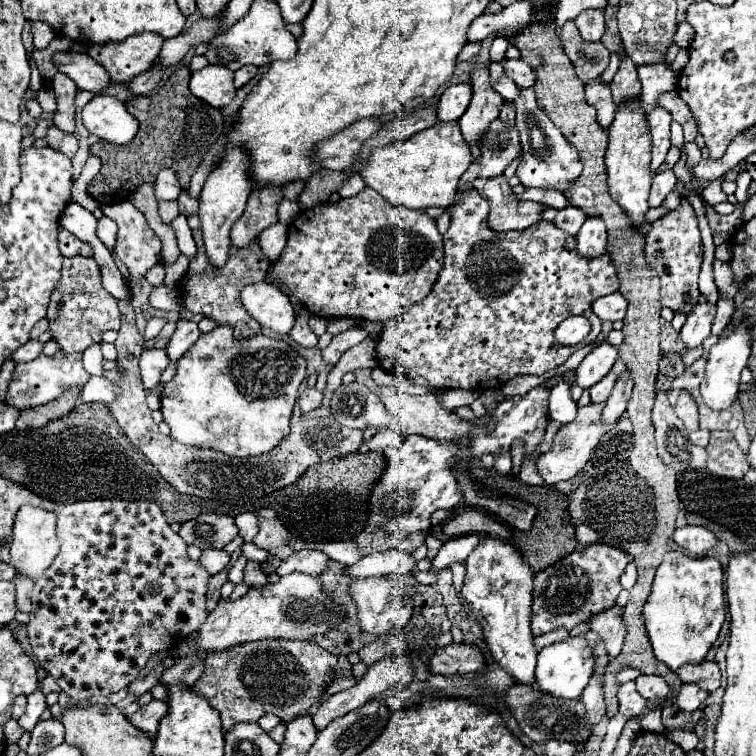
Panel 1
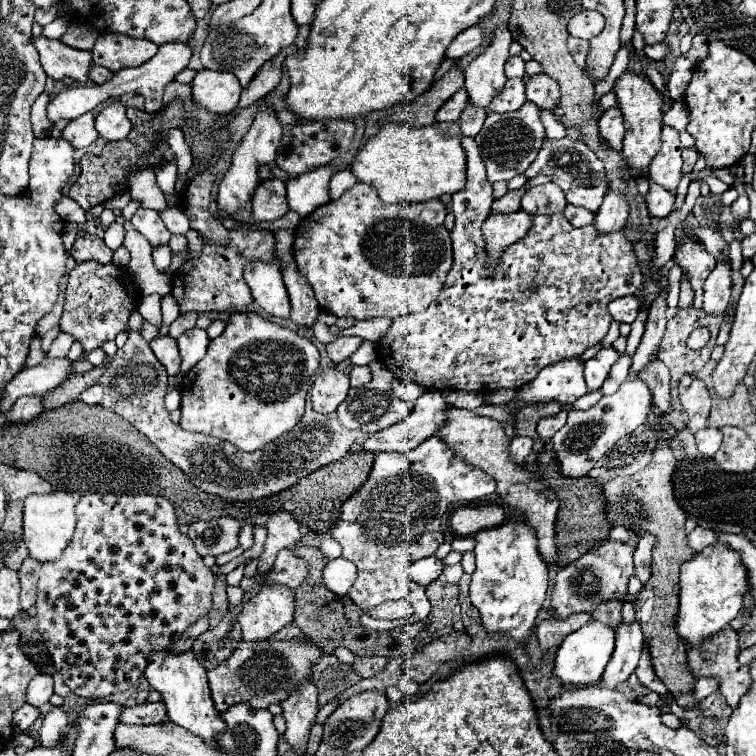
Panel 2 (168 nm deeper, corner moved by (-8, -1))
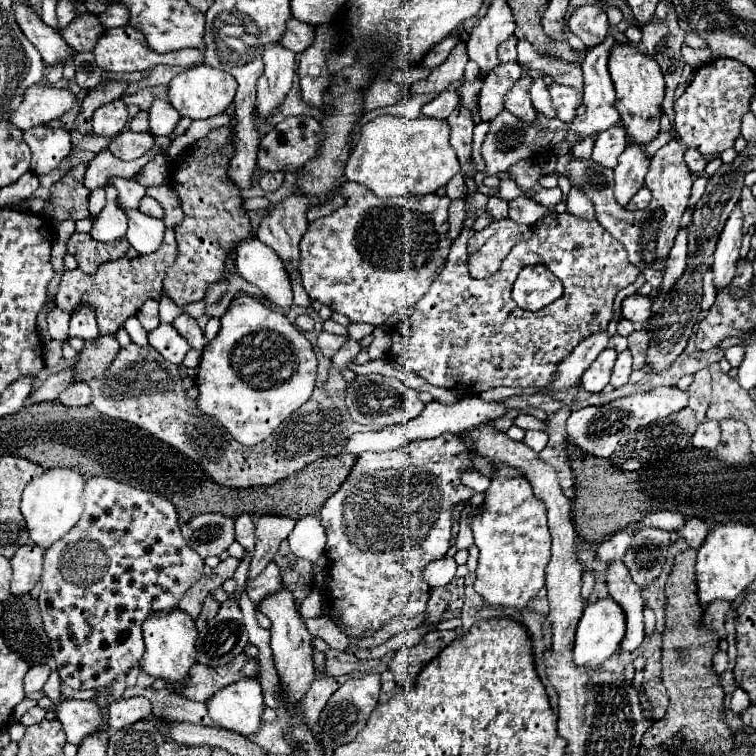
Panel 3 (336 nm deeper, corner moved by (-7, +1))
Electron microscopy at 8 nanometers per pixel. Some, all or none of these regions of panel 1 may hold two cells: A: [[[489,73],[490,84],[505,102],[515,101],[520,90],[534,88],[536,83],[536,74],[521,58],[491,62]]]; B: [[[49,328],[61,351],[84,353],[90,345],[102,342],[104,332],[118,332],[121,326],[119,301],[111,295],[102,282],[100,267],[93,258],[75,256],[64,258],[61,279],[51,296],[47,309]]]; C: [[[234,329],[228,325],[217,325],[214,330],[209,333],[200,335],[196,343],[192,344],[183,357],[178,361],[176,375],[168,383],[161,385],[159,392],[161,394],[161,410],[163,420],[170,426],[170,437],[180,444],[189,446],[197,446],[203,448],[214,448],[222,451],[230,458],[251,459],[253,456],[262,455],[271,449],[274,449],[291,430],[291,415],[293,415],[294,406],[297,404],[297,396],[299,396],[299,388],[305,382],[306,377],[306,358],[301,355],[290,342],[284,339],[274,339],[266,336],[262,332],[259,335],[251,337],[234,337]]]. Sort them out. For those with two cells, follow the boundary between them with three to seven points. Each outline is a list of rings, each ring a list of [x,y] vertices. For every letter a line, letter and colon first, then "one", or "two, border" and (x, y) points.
A: two, border (500, 62), (505, 74), (520, 89)
B: one
C: one

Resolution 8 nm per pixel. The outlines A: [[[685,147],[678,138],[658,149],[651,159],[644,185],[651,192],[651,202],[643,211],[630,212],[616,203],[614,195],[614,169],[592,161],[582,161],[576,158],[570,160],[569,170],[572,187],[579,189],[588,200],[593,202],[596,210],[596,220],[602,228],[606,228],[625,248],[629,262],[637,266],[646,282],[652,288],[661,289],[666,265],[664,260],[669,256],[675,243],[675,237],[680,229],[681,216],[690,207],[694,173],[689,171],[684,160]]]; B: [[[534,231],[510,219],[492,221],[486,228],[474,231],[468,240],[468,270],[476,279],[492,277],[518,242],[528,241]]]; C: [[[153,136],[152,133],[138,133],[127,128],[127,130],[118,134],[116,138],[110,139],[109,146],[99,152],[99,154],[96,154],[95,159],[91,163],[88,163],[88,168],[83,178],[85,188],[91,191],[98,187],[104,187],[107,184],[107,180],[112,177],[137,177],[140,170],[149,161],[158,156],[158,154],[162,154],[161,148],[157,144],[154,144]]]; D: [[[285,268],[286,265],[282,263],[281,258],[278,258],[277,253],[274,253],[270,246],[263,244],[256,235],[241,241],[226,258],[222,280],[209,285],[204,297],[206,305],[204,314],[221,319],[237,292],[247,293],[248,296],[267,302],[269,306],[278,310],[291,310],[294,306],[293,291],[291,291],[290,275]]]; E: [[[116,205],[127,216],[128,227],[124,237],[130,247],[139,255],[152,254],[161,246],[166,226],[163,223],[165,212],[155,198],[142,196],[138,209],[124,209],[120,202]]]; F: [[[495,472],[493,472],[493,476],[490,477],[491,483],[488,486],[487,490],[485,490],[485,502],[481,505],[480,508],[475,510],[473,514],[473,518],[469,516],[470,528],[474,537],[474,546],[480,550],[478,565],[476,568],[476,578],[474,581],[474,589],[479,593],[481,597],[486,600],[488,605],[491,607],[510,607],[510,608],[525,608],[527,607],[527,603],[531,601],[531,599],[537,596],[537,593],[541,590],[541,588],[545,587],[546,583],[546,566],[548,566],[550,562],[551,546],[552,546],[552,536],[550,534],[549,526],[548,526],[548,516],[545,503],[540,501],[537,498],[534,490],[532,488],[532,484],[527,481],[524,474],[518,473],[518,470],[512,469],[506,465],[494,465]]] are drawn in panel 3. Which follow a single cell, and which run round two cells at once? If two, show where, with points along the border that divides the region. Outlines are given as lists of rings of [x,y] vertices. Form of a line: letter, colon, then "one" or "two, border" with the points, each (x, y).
A: one
B: one
C: two, border (153, 142), (149, 149), (139, 157), (129, 160), (116, 157), (106, 149)
D: two, border (233, 250), (235, 270), (245, 280), (254, 284), (267, 301)
E: two, border (137, 209), (142, 213), (161, 219)
F: one

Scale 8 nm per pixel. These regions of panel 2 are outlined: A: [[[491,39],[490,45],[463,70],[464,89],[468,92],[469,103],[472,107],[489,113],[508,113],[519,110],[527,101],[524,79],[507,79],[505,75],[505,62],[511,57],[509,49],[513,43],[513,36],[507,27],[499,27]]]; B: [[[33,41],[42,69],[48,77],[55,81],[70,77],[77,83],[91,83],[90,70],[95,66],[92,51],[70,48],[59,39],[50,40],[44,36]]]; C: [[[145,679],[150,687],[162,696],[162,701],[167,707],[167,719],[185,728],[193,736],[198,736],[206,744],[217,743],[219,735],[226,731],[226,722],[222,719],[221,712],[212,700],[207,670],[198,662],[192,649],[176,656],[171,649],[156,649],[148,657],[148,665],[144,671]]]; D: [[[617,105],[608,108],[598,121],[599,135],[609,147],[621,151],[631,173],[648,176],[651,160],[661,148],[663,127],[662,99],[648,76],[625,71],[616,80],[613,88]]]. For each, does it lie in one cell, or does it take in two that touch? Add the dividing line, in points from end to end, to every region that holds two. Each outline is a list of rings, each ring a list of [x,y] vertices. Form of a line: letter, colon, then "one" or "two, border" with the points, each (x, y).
A: two, border (507, 79), (501, 91), (491, 101), (488, 111)
B: one
C: one
D: two, border (617, 105), (621, 112), (624, 126), (621, 150)

